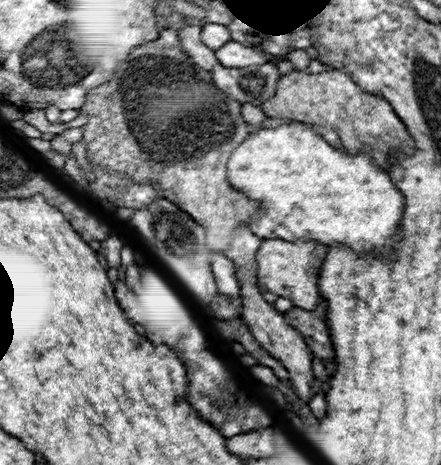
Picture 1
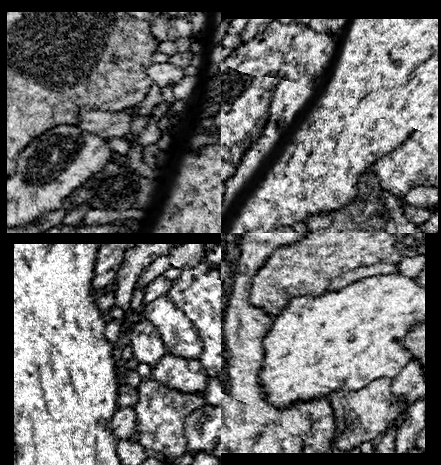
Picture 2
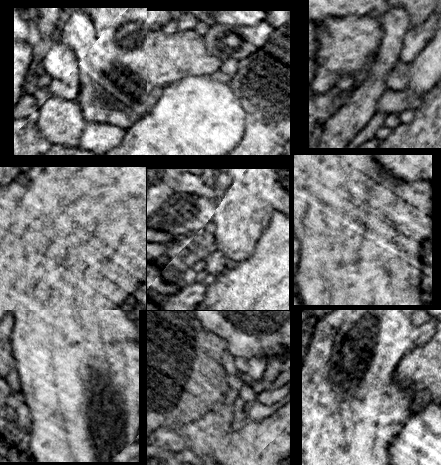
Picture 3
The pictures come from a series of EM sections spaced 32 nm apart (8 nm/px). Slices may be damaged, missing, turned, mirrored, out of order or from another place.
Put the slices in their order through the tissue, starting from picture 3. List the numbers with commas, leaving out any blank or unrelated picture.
3, 1, 2

